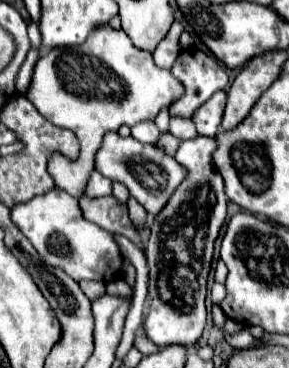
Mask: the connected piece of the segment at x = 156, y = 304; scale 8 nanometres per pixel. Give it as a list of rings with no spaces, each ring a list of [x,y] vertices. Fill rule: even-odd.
[[[195,137],[179,145],[175,159],[187,167],[187,177],[173,191],[151,225],[151,235],[145,247],[151,305],[143,327],[145,335],[155,345],[193,345],[205,327],[205,293],[213,259],[213,243],[227,217],[223,179],[211,165],[215,145],[217,141],[213,137]]]

